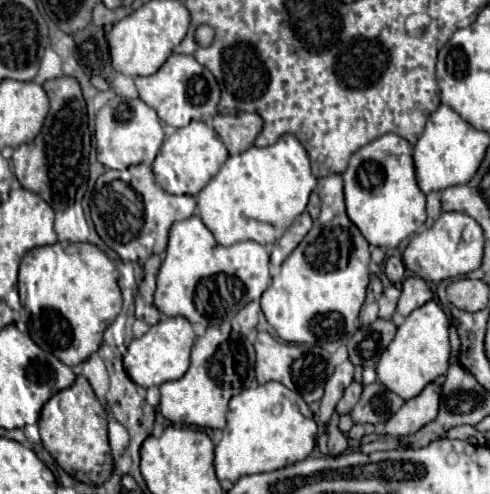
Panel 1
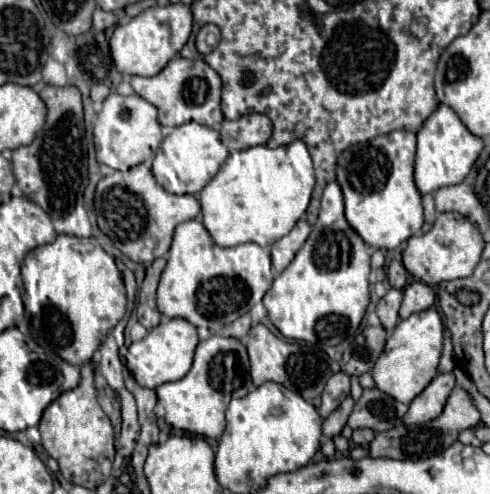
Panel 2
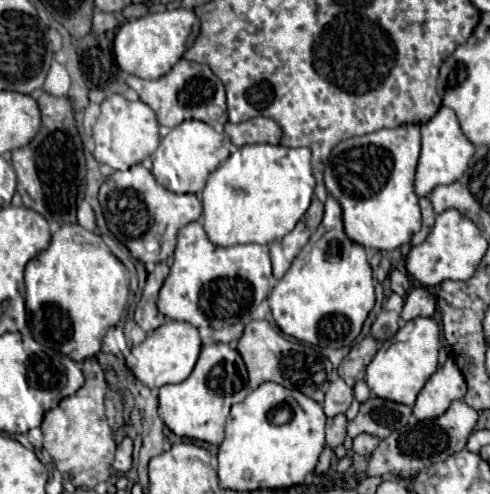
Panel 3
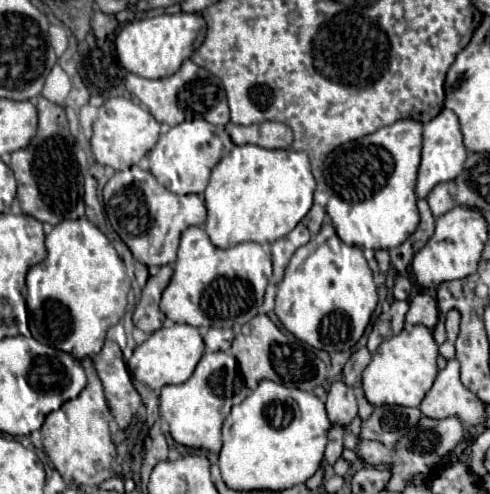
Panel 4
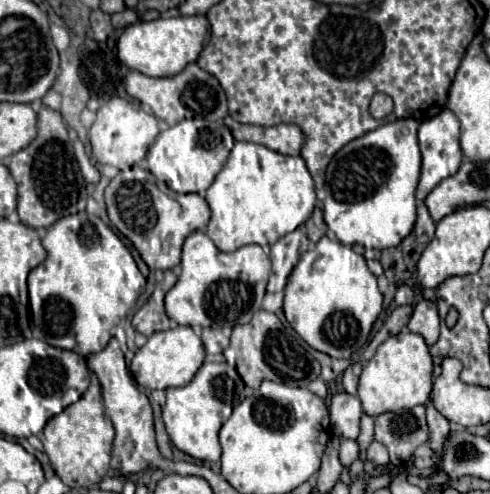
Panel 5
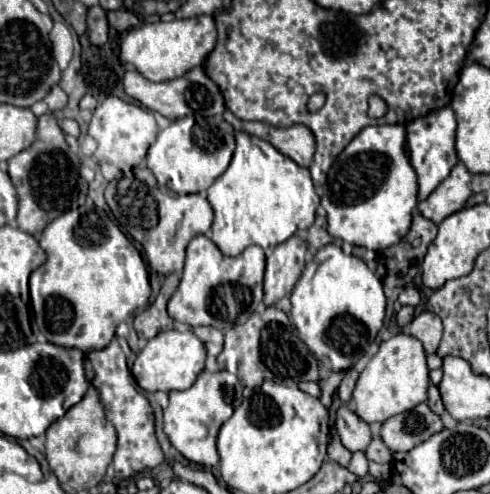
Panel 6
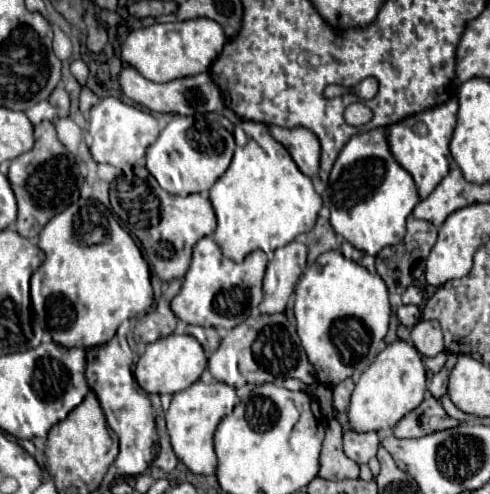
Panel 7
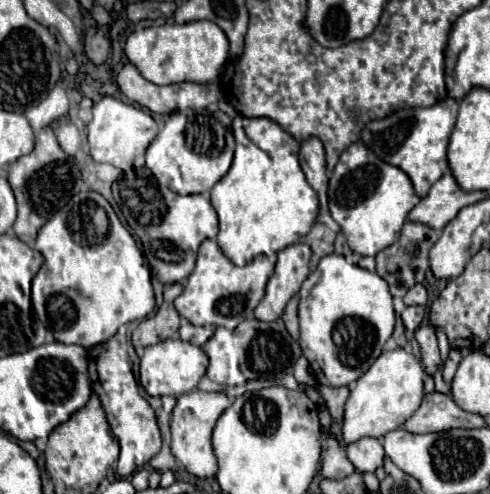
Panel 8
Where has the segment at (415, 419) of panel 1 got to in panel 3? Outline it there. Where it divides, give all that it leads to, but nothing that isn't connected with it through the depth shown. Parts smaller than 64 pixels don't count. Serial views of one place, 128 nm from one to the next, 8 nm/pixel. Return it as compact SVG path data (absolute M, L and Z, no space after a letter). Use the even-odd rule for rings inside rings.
M448 356L446 364L436 370L436 374L426 382L426 386L418 394L418 400L412 406L412 414L418 420L432 420L444 414L452 400L462 400L464 394L466 380L458 370L454 358Z

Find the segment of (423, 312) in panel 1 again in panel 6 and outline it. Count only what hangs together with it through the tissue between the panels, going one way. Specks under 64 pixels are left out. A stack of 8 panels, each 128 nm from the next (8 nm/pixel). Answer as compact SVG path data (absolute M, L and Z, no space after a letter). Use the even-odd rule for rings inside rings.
M396 334L380 344L378 354L362 370L352 394L352 406L364 422L384 422L390 416L412 410L414 406L426 402L428 386L430 378L424 346L410 334Z

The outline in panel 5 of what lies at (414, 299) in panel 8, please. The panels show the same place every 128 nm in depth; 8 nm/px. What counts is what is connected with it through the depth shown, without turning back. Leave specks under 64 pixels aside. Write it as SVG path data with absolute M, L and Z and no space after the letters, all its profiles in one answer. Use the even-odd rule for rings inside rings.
M406 284L398 286L394 300L396 300L396 304L412 304L412 300L414 300L414 292L412 292L412 288L406 286Z

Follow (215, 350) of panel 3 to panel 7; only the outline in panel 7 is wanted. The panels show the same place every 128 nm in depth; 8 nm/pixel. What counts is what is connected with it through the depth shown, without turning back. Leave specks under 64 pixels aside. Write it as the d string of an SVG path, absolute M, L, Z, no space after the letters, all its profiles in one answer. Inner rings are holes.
M202 380L194 382L190 388L176 392L172 404L166 410L166 428L170 434L172 448L176 456L194 472L194 474L214 474L216 472L216 454L214 454L214 430L218 422L232 412L238 404L236 390L224 382L204 384Z

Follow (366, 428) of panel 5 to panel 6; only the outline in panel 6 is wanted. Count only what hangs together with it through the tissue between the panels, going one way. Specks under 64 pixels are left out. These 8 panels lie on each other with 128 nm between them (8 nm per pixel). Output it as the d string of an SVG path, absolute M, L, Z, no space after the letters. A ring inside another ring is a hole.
M356 452L348 464L348 470L356 476L366 476L368 474L368 458L364 452Z

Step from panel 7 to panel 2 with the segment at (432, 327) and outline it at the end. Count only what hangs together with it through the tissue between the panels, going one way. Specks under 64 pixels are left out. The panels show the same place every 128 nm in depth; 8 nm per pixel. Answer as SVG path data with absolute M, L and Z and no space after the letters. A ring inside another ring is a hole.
M416 280L404 288L404 302L400 306L400 318L408 318L414 312L422 312L434 306L434 302L436 302L434 290Z

